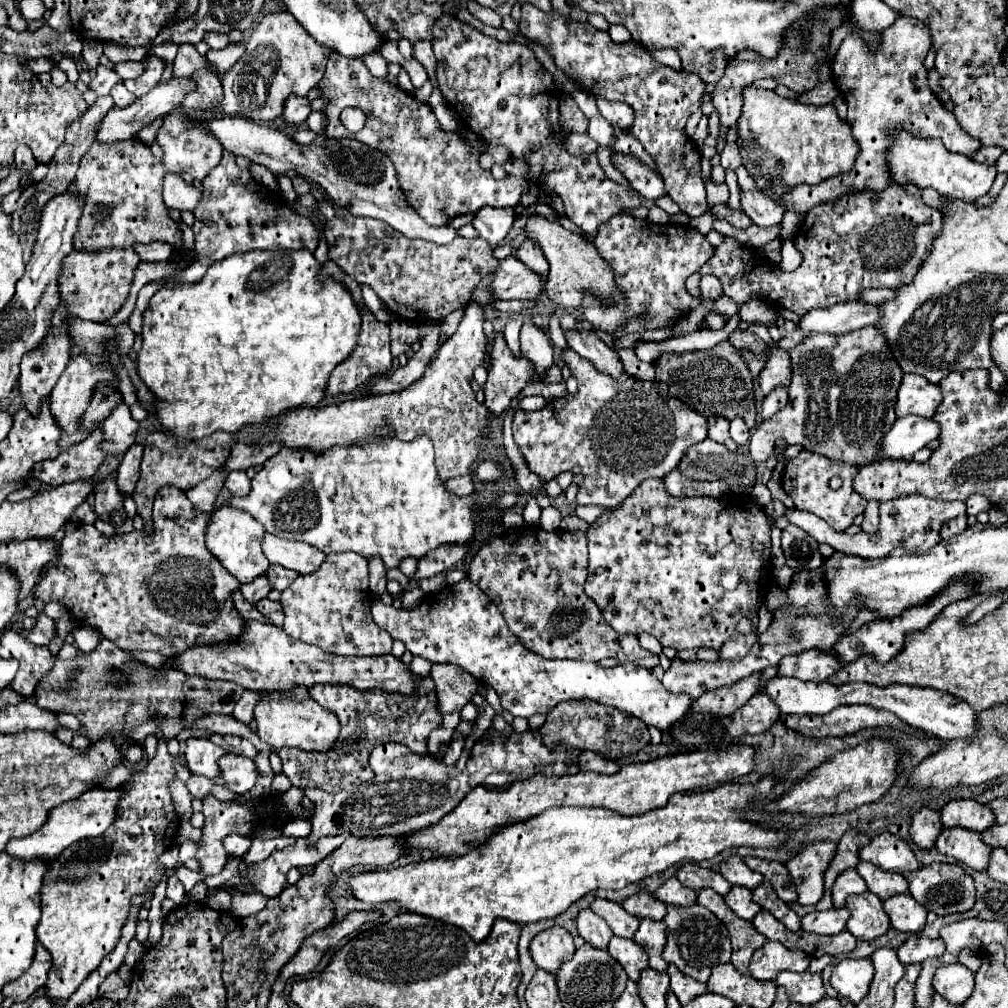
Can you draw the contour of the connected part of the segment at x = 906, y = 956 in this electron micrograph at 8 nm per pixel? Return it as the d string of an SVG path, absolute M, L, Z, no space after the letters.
M911 936L903 946L899 946L897 956L901 964L915 964L915 962L925 962L927 958L937 958L945 952L945 944L941 938L929 940L925 936Z

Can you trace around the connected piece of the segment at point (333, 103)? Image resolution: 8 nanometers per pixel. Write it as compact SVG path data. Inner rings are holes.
M331 52L325 76L317 88L321 98L329 102L321 110L327 116L325 134L335 140L353 138L387 154L395 164L399 184L407 196L405 200L429 224L447 226L453 218L483 206L509 208L519 204L525 188L523 178L507 176L495 180L491 172L479 166L479 150L471 152L471 146L457 132L441 132L441 124L437 124L429 104L419 102L413 94L403 92L387 80L373 78L361 60L349 60ZM347 106L361 108L367 116L365 128L359 134L347 132L339 120L341 110Z

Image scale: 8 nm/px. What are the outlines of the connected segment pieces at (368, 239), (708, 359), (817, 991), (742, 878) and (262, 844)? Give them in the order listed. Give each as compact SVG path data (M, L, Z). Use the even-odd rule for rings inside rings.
M339 214L327 220L325 236L333 262L359 284L371 286L381 304L397 318L415 324L421 324L421 320L437 322L453 310L465 308L481 278L493 274L499 264L487 240L457 236L453 242L437 246L427 240L409 240L381 220L353 214Z
M727 340L709 350L695 350L683 354L661 354L655 362L655 382L663 382L669 388L669 396L681 400L685 406L701 412L705 418L721 416L727 420L743 418L747 428L756 424L757 402L753 390L753 374L739 350Z
M779 972L777 976L777 986L783 986L787 990L787 996L791 1002L799 1002L799 1004L813 1004L819 1002L825 996L823 984L821 984L821 976L813 974L813 972Z
M729 856L725 862L721 862L719 872L723 874L725 880L729 880L733 886L745 886L753 890L757 884L763 882L763 876L759 872L753 872L747 868L745 860L741 856Z
M277 836L277 838L271 838L271 840L253 838L253 842L251 842L251 850L247 852L245 862L247 862L247 864L261 862L261 860L265 860L273 850L285 848L285 846L289 846L289 844L295 844L295 838L287 838L287 836Z

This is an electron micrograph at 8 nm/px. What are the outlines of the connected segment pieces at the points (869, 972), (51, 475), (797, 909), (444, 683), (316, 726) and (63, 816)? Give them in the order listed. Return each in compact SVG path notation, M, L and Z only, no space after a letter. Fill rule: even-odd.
M861 958L861 960L841 960L831 974L831 986L845 996L847 1000L851 1000L853 1004L857 1004L869 990L869 984L873 980L873 964L869 958Z
M97 428L81 444L75 444L73 448L61 452L57 458L35 464L31 476L45 486L59 486L65 482L75 482L79 478L91 478L107 456L107 452L101 452L101 444L103 436L101 428Z
M845 832L845 836L841 838L839 846L837 846L837 854L833 858L833 864L829 864L829 870L825 872L825 894L823 898L813 904L813 906L801 906L801 904L789 904L789 908L797 914L797 916L805 916L809 912L815 912L815 910L829 910L833 908L833 902L831 897L831 886L833 882L837 880L837 876L843 872L843 870L849 870L849 868L855 868L859 864L859 850L863 846L867 846L871 842L869 836L861 834L861 832Z
M433 664L431 678L437 688L437 706L441 714L461 710L479 688L479 682L467 670L453 664Z
M277 692L263 694L257 708L255 708L255 722L257 722L257 734L263 742L273 746L275 750L281 750L283 746L295 746L307 752L327 752L337 744L337 736L341 730L341 724L333 712L325 712L315 700L303 700L303 702L291 702L283 700Z
M93 788L93 790L85 792L85 796L79 796L73 802L61 804L61 808L53 808L53 812L49 812L47 822L37 832L29 834L25 838L11 840L5 846L5 852L19 856L19 858L33 858L33 856L57 858L73 842L83 840L83 838L101 836L101 832L105 832L105 828L109 828L109 824L113 824L113 820L115 820L115 808L117 808L117 802L121 800L121 796L123 796L121 788L111 788L111 790Z

